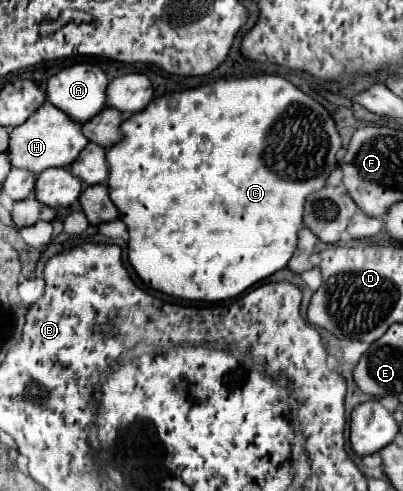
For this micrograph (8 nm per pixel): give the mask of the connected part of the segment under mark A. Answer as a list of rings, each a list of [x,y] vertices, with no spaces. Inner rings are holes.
[[[80,63],[66,67],[48,79],[46,101],[62,109],[68,117],[74,117],[74,121],[88,121],[106,107],[106,87],[108,87],[108,77],[100,67]]]

